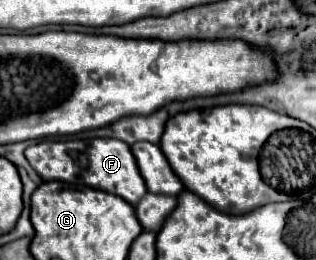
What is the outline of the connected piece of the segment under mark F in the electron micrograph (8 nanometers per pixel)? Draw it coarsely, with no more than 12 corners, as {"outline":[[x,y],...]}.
{"outline":[[120,139],[40,141],[42,181],[84,183],[136,205],[146,185]]}

